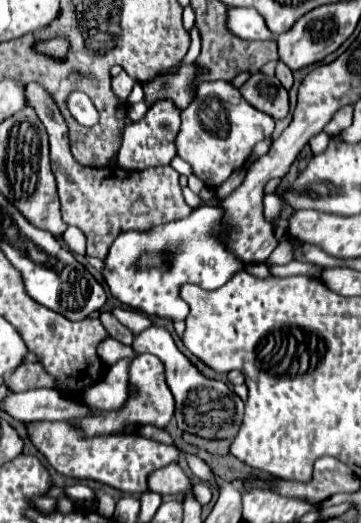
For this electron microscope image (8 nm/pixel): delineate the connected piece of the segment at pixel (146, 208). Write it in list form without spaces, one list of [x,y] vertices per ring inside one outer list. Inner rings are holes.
[[[33,81],[27,85],[27,103],[35,105],[39,119],[49,133],[51,145],[51,167],[57,179],[61,215],[67,225],[79,227],[87,237],[87,255],[105,259],[111,243],[127,231],[147,231],[151,227],[177,221],[187,217],[193,209],[185,203],[179,187],[179,173],[167,167],[153,167],[147,171],[125,171],[119,165],[109,167],[83,167],[71,155],[69,127],[53,101],[53,97],[43,89],[41,83]]]

